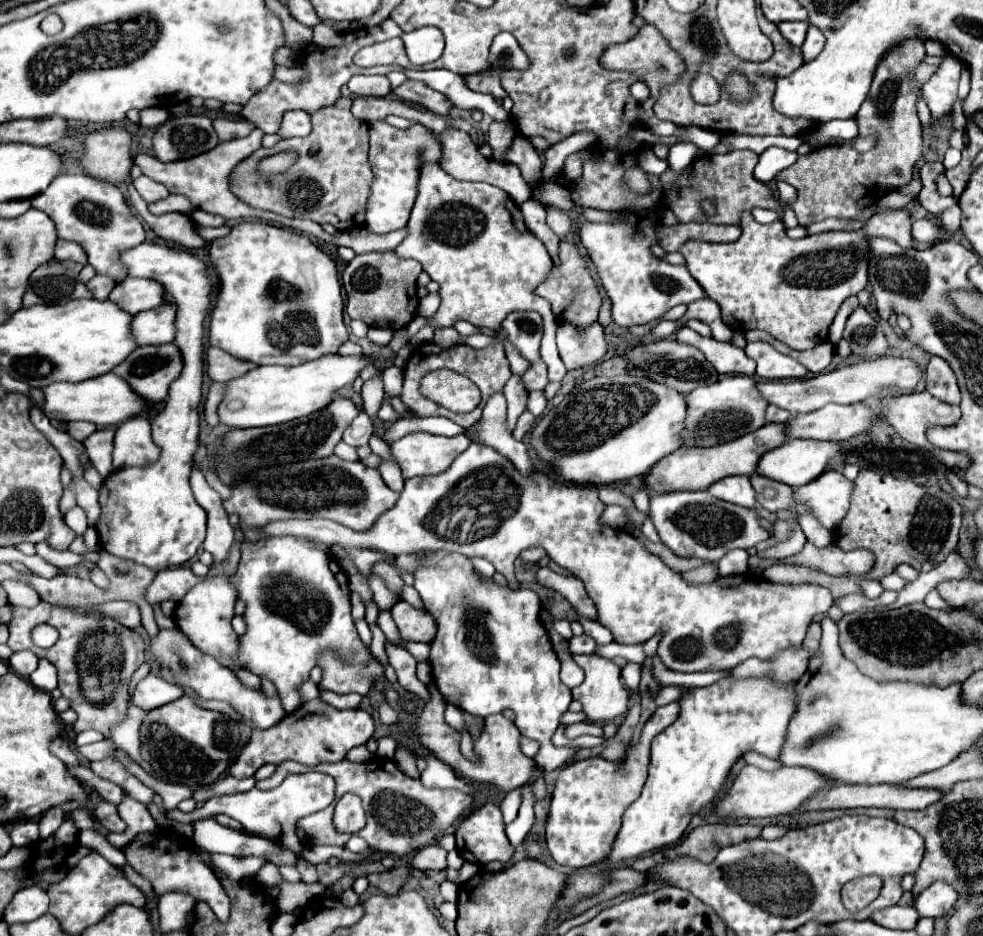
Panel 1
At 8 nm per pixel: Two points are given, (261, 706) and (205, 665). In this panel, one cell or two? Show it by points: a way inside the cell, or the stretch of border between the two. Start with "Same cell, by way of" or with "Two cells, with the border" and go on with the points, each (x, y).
Same cell, by way of (233, 693)

